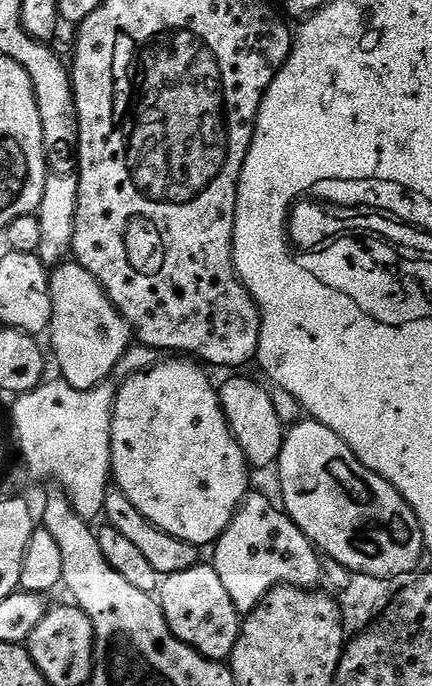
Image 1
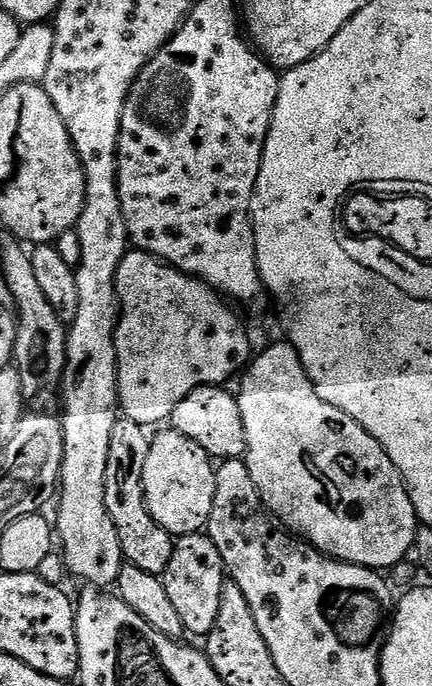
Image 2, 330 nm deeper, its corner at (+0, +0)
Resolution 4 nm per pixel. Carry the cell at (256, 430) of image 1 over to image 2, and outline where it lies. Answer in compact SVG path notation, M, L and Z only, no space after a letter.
M205 384L196 388L178 406L174 406L170 417L171 427L178 434L190 438L190 442L198 442L202 450L212 457L213 461L238 460L248 451L246 446L246 426L242 426L242 410L240 401L235 395L227 392L227 387Z

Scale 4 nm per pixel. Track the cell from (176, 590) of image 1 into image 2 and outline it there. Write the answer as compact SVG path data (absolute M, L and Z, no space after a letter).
M195 532L179 537L174 543L174 554L170 554L170 566L166 566L163 577L167 597L178 610L185 633L207 637L218 622L218 608L222 606L222 592L226 569L218 546L204 532Z

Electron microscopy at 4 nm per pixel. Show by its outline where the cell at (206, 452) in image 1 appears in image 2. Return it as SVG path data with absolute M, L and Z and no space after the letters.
M174 430L160 432L151 437L150 454L146 458L146 470L142 474L146 506L158 522L173 538L204 532L208 526L210 510L214 510L214 486L216 469L212 457Z

